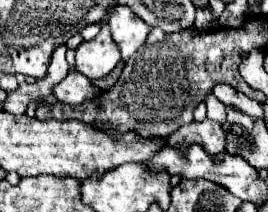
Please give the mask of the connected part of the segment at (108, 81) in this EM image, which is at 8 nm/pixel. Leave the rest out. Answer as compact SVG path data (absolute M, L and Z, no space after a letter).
M120 62L120 64L116 66L116 70L112 70L112 74L108 74L108 76L104 76L104 78L100 78L100 80L94 80L92 84L94 84L96 88L100 86L102 90L108 90L108 88L112 88L112 86L114 86L114 80L116 80L116 78L120 76L120 72L122 72L122 66L124 66L124 64Z

